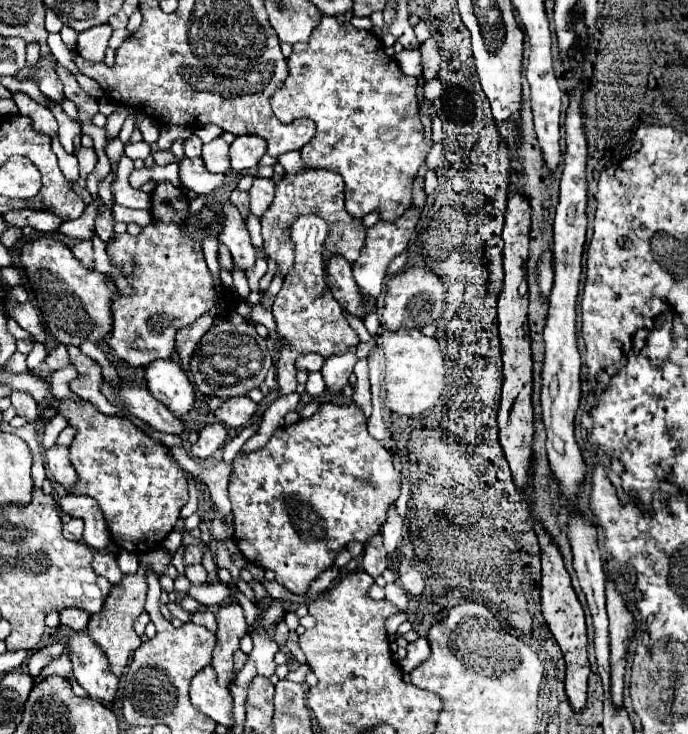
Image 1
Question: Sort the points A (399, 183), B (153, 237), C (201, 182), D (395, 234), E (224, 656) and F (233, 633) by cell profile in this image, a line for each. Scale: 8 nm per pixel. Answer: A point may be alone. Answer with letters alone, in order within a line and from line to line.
A
B
C
D
E F

